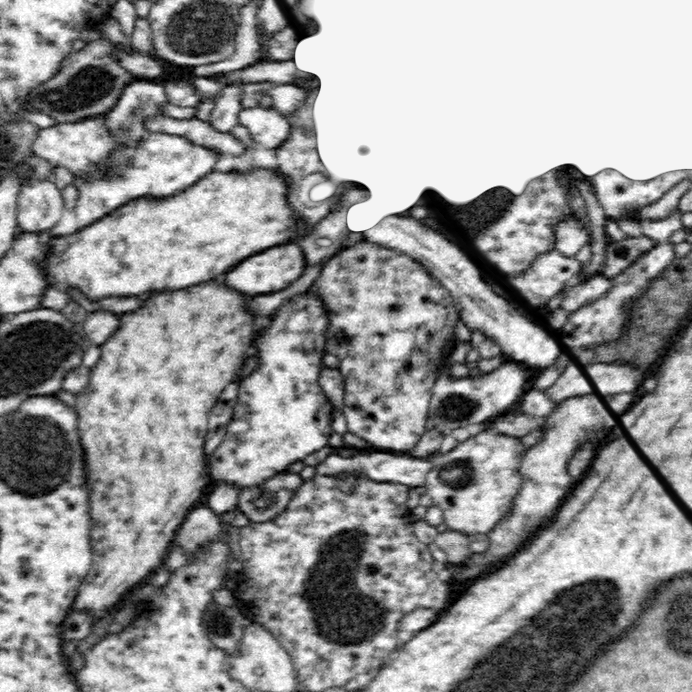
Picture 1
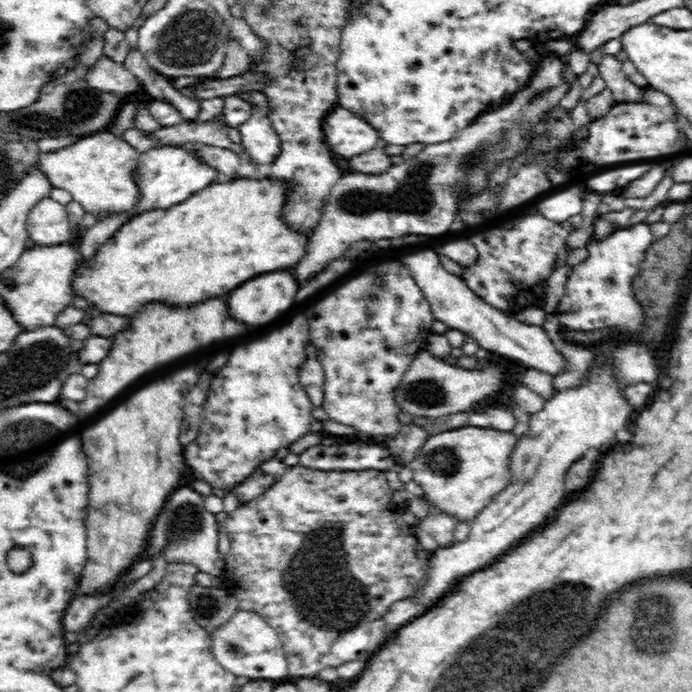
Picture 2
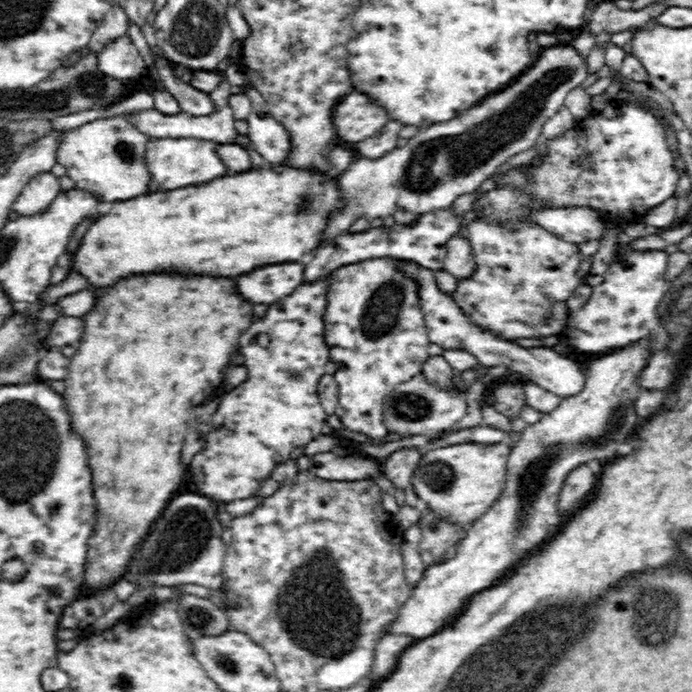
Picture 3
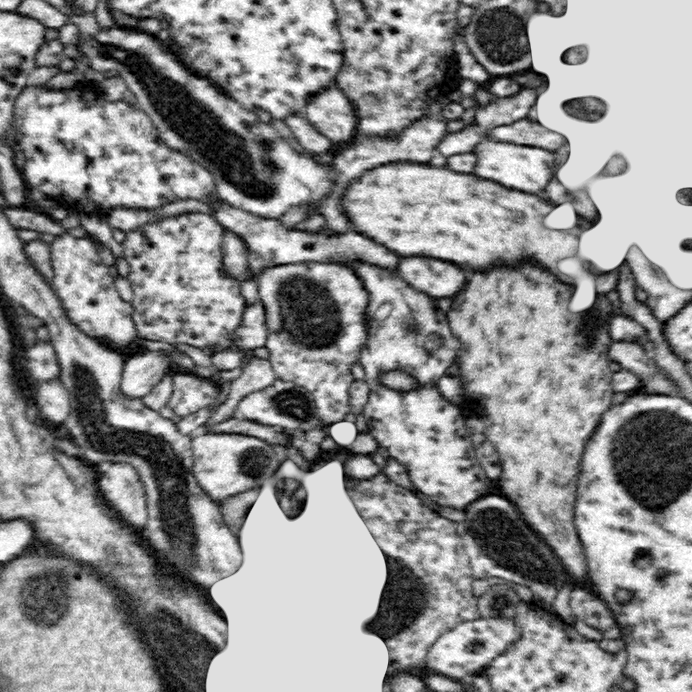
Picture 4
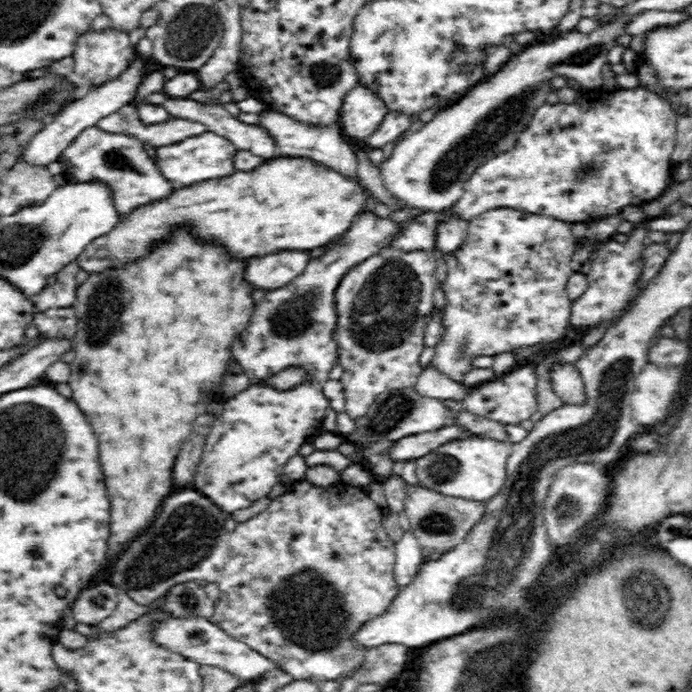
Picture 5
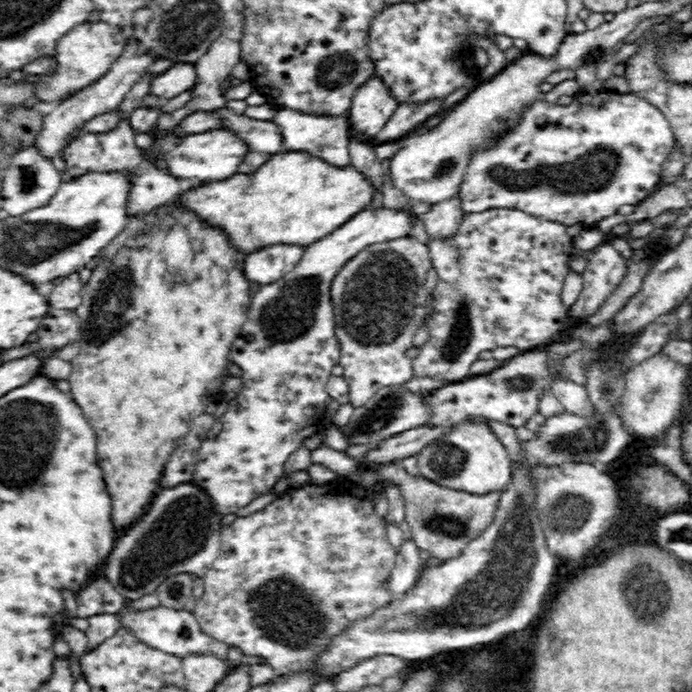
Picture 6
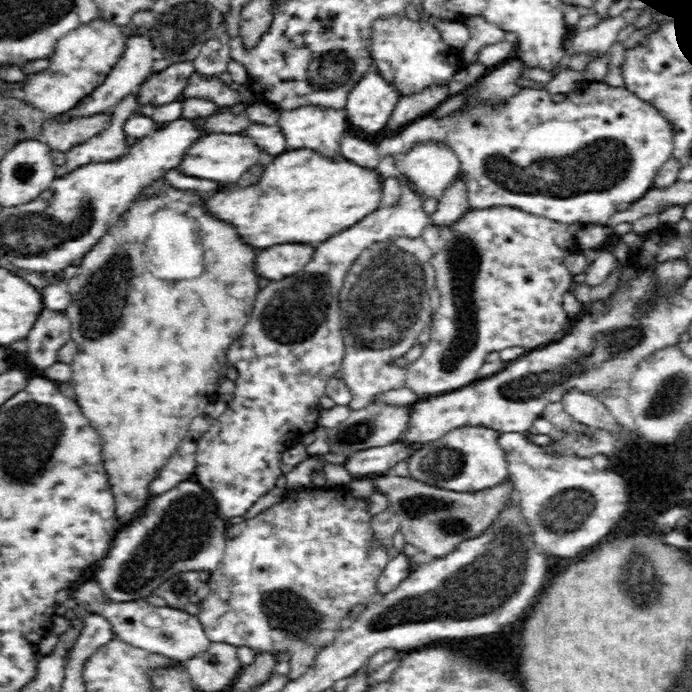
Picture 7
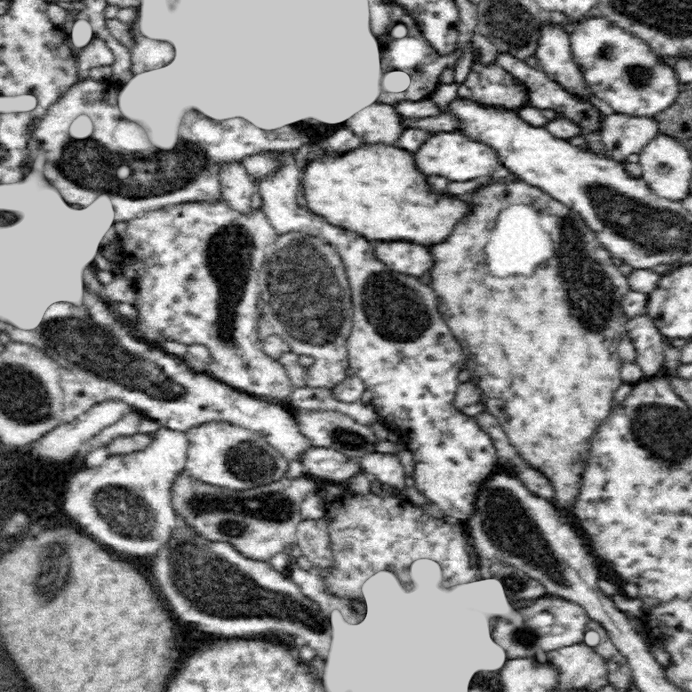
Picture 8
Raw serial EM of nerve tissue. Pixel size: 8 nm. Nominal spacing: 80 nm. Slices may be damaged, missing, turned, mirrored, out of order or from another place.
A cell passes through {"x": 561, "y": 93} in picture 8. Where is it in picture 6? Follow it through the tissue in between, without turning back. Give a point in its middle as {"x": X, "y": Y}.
{"x": 183, "y": 77}

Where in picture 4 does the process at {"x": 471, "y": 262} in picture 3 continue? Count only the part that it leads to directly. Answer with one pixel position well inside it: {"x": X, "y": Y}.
{"x": 233, "y": 251}

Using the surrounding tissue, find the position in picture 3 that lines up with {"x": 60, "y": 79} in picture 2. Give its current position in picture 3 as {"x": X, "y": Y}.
{"x": 82, "y": 59}

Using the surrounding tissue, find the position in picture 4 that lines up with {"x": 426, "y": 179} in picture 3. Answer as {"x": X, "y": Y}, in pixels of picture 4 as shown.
{"x": 265, "y": 184}

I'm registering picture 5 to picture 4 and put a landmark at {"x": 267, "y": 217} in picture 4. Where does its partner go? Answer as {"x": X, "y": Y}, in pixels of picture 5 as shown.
{"x": 422, "y": 212}

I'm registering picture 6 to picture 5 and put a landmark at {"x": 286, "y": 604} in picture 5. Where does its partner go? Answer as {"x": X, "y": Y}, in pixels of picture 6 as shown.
{"x": 271, "y": 602}

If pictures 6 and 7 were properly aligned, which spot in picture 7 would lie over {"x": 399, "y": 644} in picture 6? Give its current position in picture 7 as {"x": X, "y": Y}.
{"x": 397, "y": 635}

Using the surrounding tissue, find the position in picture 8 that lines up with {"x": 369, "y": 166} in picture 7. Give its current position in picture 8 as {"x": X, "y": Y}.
{"x": 322, "y": 166}

